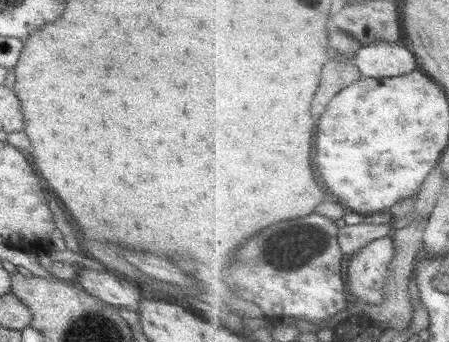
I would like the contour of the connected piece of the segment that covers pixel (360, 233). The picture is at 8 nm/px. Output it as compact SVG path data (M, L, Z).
M359 223L356 225L343 224L340 231L340 244L343 251L348 255L356 254L366 248L374 240L394 236L397 230L391 223L376 225L370 223Z

